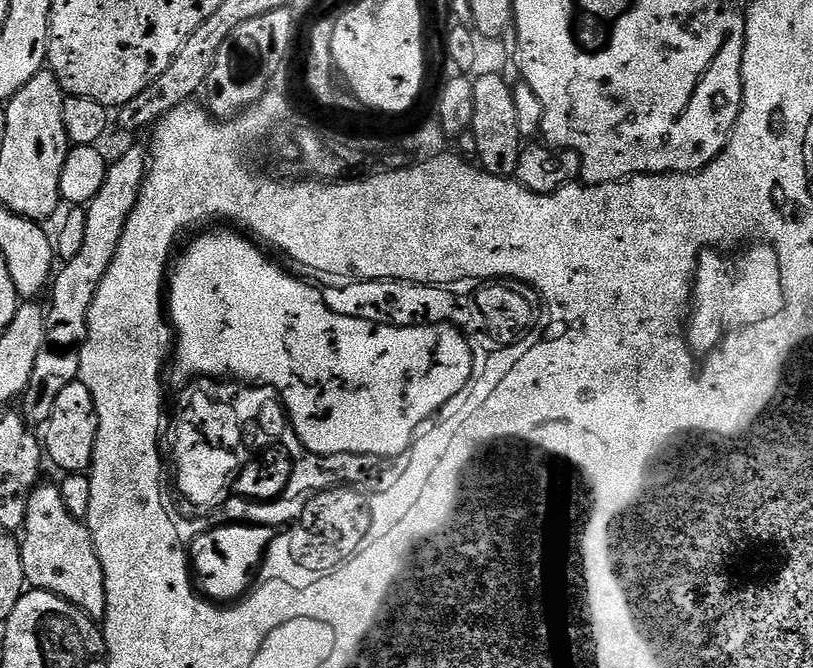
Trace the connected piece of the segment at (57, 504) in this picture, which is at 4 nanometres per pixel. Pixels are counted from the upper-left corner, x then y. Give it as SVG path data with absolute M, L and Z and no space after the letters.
M41 482L30 494L30 502L26 506L26 518L24 527L19 533L20 553L22 554L22 570L29 589L37 592L49 592L58 598L62 598L67 604L85 612L93 620L100 622L104 619L106 606L106 590L104 575L102 574L102 562L98 562L96 547L88 533L88 525L83 520L75 520L66 510L66 502L62 502L62 494L55 483Z

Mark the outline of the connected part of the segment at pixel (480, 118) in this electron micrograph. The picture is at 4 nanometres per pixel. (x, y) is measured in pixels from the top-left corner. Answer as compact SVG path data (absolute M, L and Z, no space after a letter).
M484 72L472 80L474 86L474 118L471 130L477 142L479 167L492 176L515 177L522 151L522 137L518 130L518 114L514 110L513 85L507 84L496 72Z

